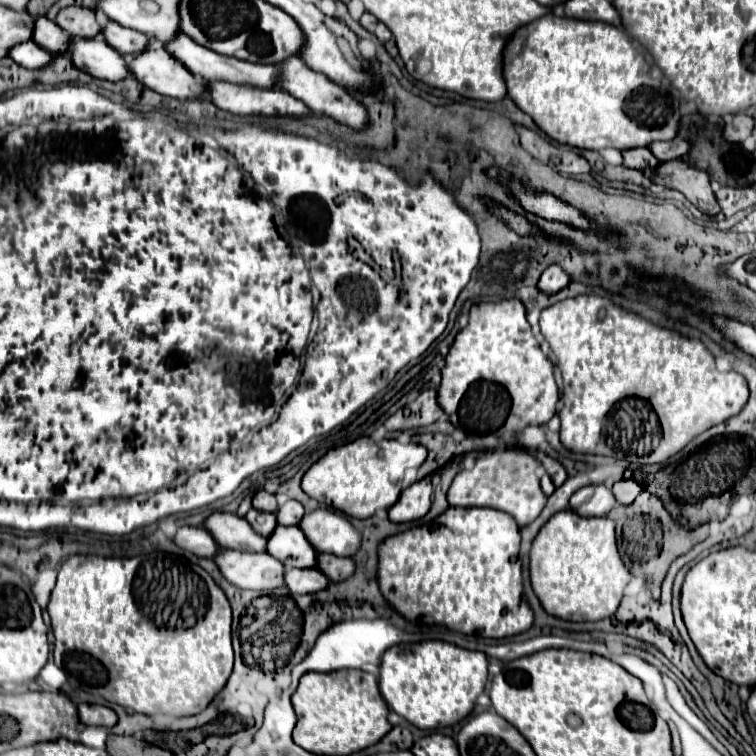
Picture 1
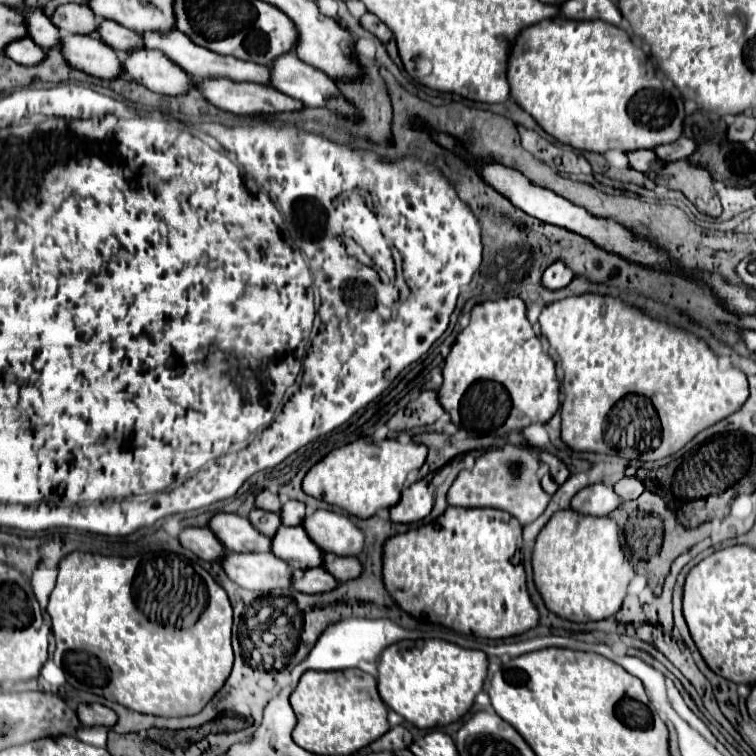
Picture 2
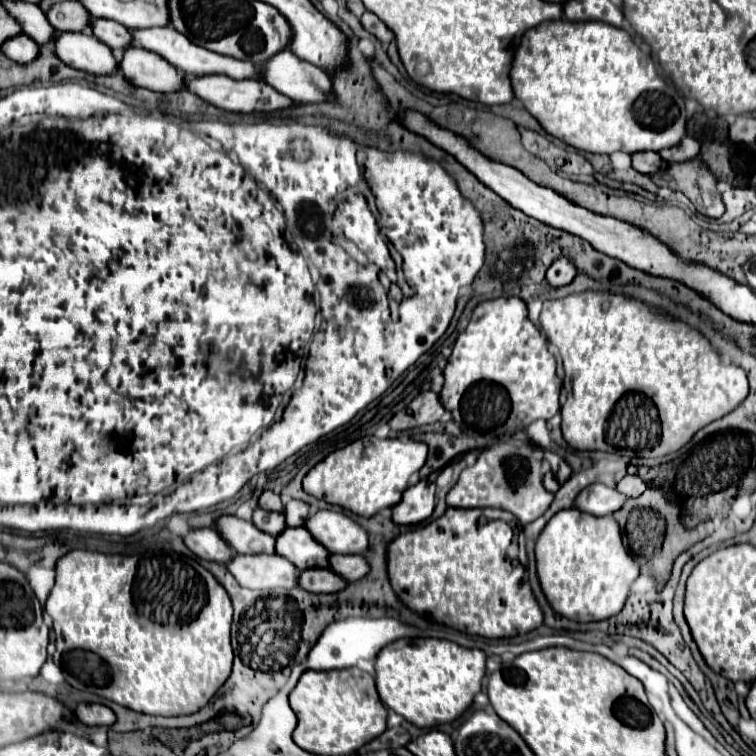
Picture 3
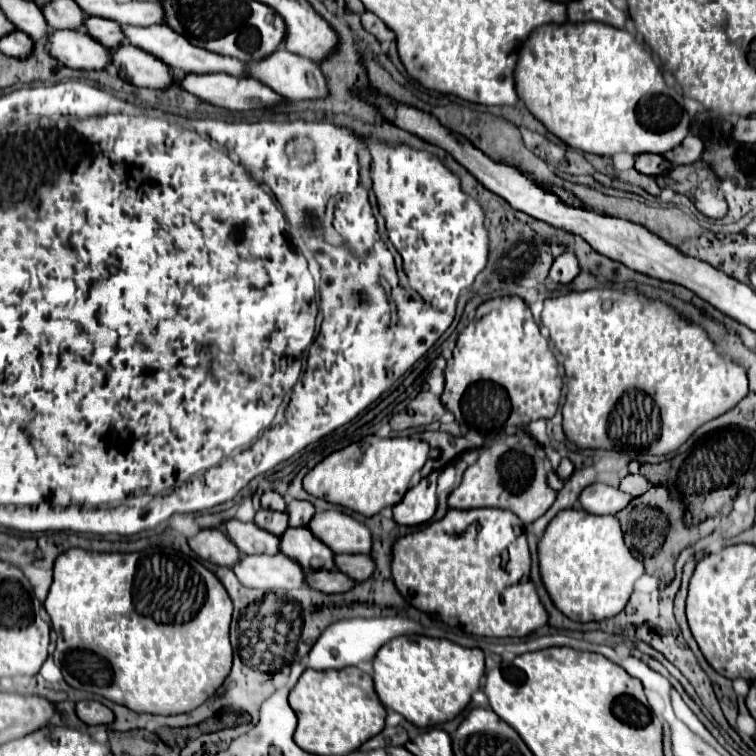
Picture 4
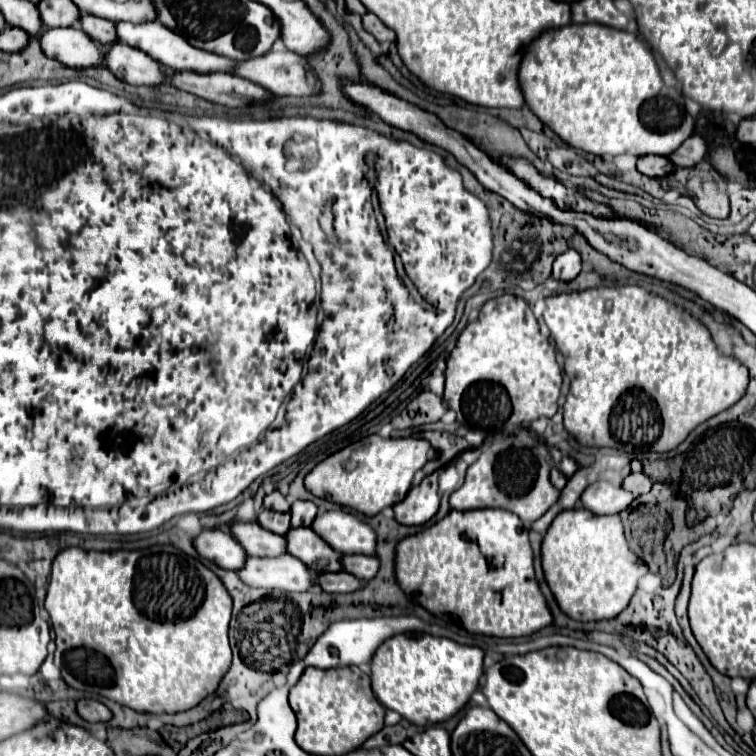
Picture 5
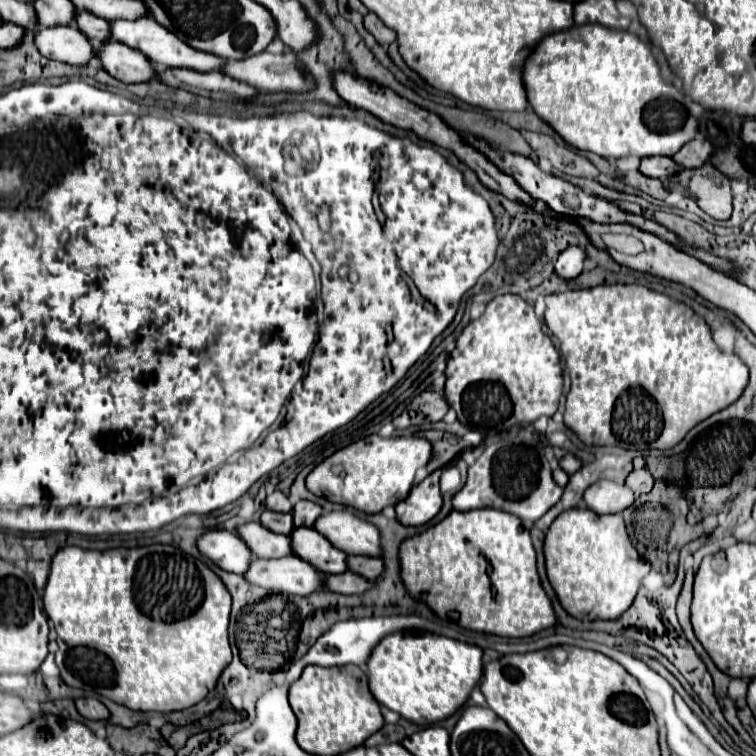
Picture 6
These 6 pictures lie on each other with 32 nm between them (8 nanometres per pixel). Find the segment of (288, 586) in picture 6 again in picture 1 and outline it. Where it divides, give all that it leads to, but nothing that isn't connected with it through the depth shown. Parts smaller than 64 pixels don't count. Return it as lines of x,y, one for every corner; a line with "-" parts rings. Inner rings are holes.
220,548
214,556
216,566
220,568
222,576
238,586
250,590
266,590
266,588
280,588
284,586
284,566
274,560
270,554
250,554
250,552
232,552

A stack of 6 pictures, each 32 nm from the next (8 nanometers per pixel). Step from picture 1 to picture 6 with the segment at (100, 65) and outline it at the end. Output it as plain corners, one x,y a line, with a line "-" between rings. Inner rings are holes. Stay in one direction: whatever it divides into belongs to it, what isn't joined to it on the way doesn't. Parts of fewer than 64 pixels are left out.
74,24
36,30
34,38
40,54
50,60
80,66
96,58
96,48

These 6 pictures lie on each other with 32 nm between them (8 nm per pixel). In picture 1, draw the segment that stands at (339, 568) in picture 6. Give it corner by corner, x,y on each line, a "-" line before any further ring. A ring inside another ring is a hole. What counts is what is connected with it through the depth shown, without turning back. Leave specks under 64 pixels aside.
276,526
276,532
268,536
268,554
280,560
286,568
314,568
318,552
308,544
298,526

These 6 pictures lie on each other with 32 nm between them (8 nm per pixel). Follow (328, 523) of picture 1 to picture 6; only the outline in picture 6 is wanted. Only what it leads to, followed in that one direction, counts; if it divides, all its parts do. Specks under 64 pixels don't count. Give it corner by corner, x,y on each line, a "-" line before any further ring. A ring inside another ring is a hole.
334,510
320,520
316,520
314,528
332,540
336,548
346,554
364,554
364,556
380,556
380,532
370,522
358,518
348,510

